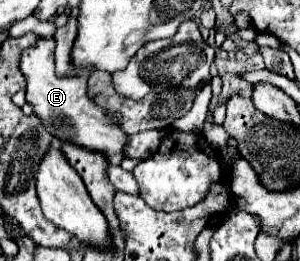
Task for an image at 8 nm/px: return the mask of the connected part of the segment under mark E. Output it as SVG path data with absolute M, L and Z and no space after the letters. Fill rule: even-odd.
M38 38L34 46L24 50L20 56L20 72L26 78L26 102L32 106L32 112L48 126L48 132L62 140L62 142L76 142L78 146L86 146L88 150L96 150L108 158L110 164L120 164L124 160L124 146L128 144L128 134L120 130L118 118L108 114L106 110L100 110L86 94L86 80L90 72L84 72L80 76L56 76L54 70L54 38Z

